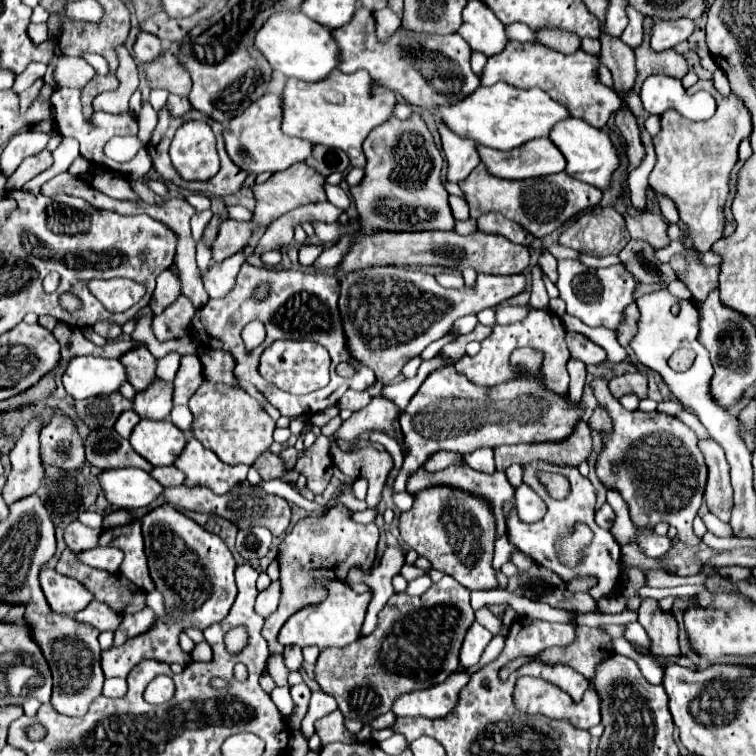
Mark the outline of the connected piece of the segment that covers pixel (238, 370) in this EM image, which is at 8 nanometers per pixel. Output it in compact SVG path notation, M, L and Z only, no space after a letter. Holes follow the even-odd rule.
M242 264L234 290L222 300L208 300L206 306L202 306L196 312L196 316L192 318L192 334L194 334L196 340L206 342L212 348L224 348L224 350L232 352L234 358L236 358L234 374L238 378L244 378L244 380L252 382L256 388L260 388L260 392L264 392L264 396L268 396L268 402L276 404L276 408L280 410L282 416L316 414L316 412L322 412L330 406L336 406L346 390L350 390L350 388L352 390L366 390L376 382L374 372L360 362L356 362L360 372L354 378L346 380L346 378L340 378L334 372L338 362L350 360L348 346L346 346L346 334L344 334L342 320L340 320L340 310L338 310L338 296L340 296L340 284L338 284L336 276L332 276L332 274L330 276L304 274L304 272L296 272L296 270L268 270L268 268L256 268L256 266L250 266L250 264ZM262 282L268 282L270 292L264 300L256 300L254 290ZM252 320L264 322L266 340L262 342L260 348L254 348L254 350L246 352L240 330ZM286 338L288 340L312 340L312 342L322 344L330 352L332 372L330 372L330 384L326 388L316 390L312 394L306 394L306 396L290 396L288 392L282 392L280 388L272 386L270 382L266 382L260 376L258 364L260 364L262 348L270 346L276 340L286 340Z

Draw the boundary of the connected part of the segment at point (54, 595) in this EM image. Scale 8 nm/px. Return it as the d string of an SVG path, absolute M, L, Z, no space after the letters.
M44 568L40 572L40 584L50 608L60 614L74 616L94 600L94 596L78 580L62 576L56 570Z

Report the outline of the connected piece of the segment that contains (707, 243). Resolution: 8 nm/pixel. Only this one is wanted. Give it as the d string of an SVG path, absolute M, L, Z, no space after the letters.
M698 80L694 86L688 88L688 94L696 92L696 90L706 90L706 92L710 92L714 96L714 100L718 104L716 114L712 116L714 120L708 118L708 120L702 120L702 122L694 122L694 120L688 120L688 118L680 116L678 112L664 112L662 128L652 138L654 148L656 148L656 166L650 172L648 182L650 182L654 192L658 192L662 196L668 196L676 204L680 220L686 224L686 234L692 238L694 250L706 252L706 250L712 248L712 244L716 240L722 238L722 230L724 230L722 208L724 208L724 202L726 202L726 196L728 196L728 176L730 176L732 166L736 164L738 144L744 138L748 138L750 132L752 132L752 114L734 92L730 92L730 96L722 96L714 88L712 80Z

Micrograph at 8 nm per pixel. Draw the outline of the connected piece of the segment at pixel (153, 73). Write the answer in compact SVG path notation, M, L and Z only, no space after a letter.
M174 44L174 48L166 50L164 56L160 56L156 62L144 64L144 72L150 82L150 88L164 88L178 96L190 94L192 80L190 74L178 62L178 50L180 46Z

